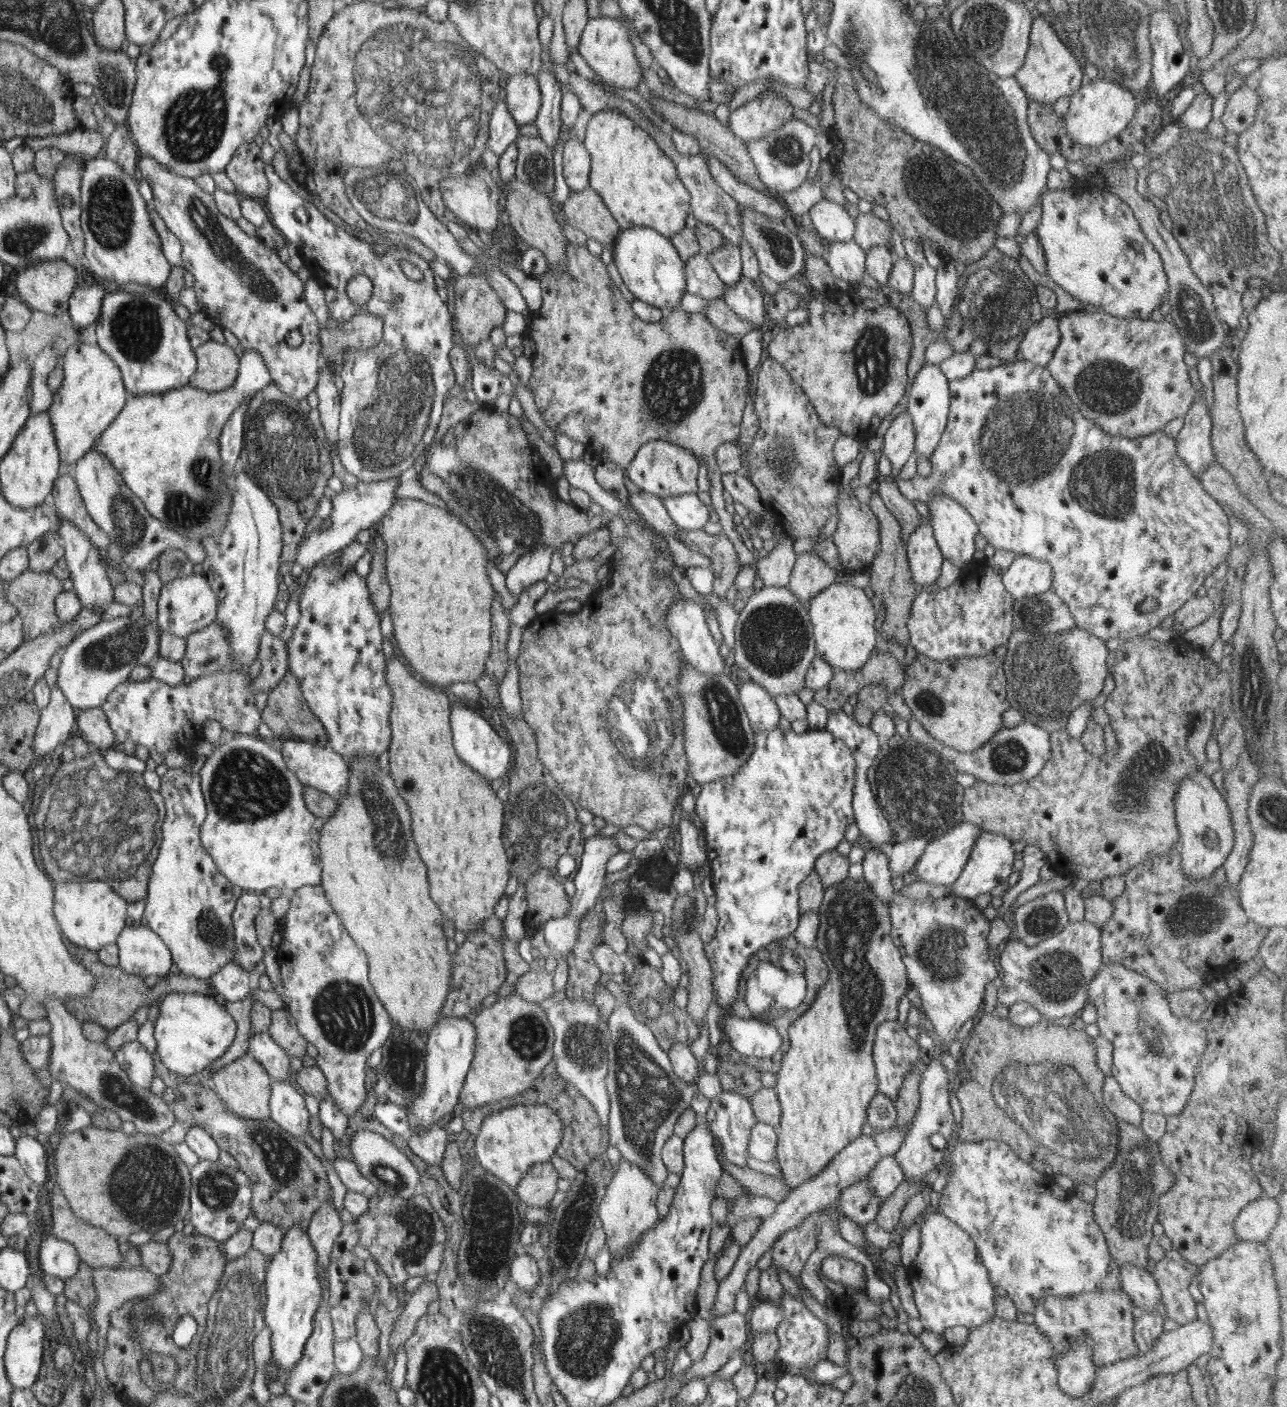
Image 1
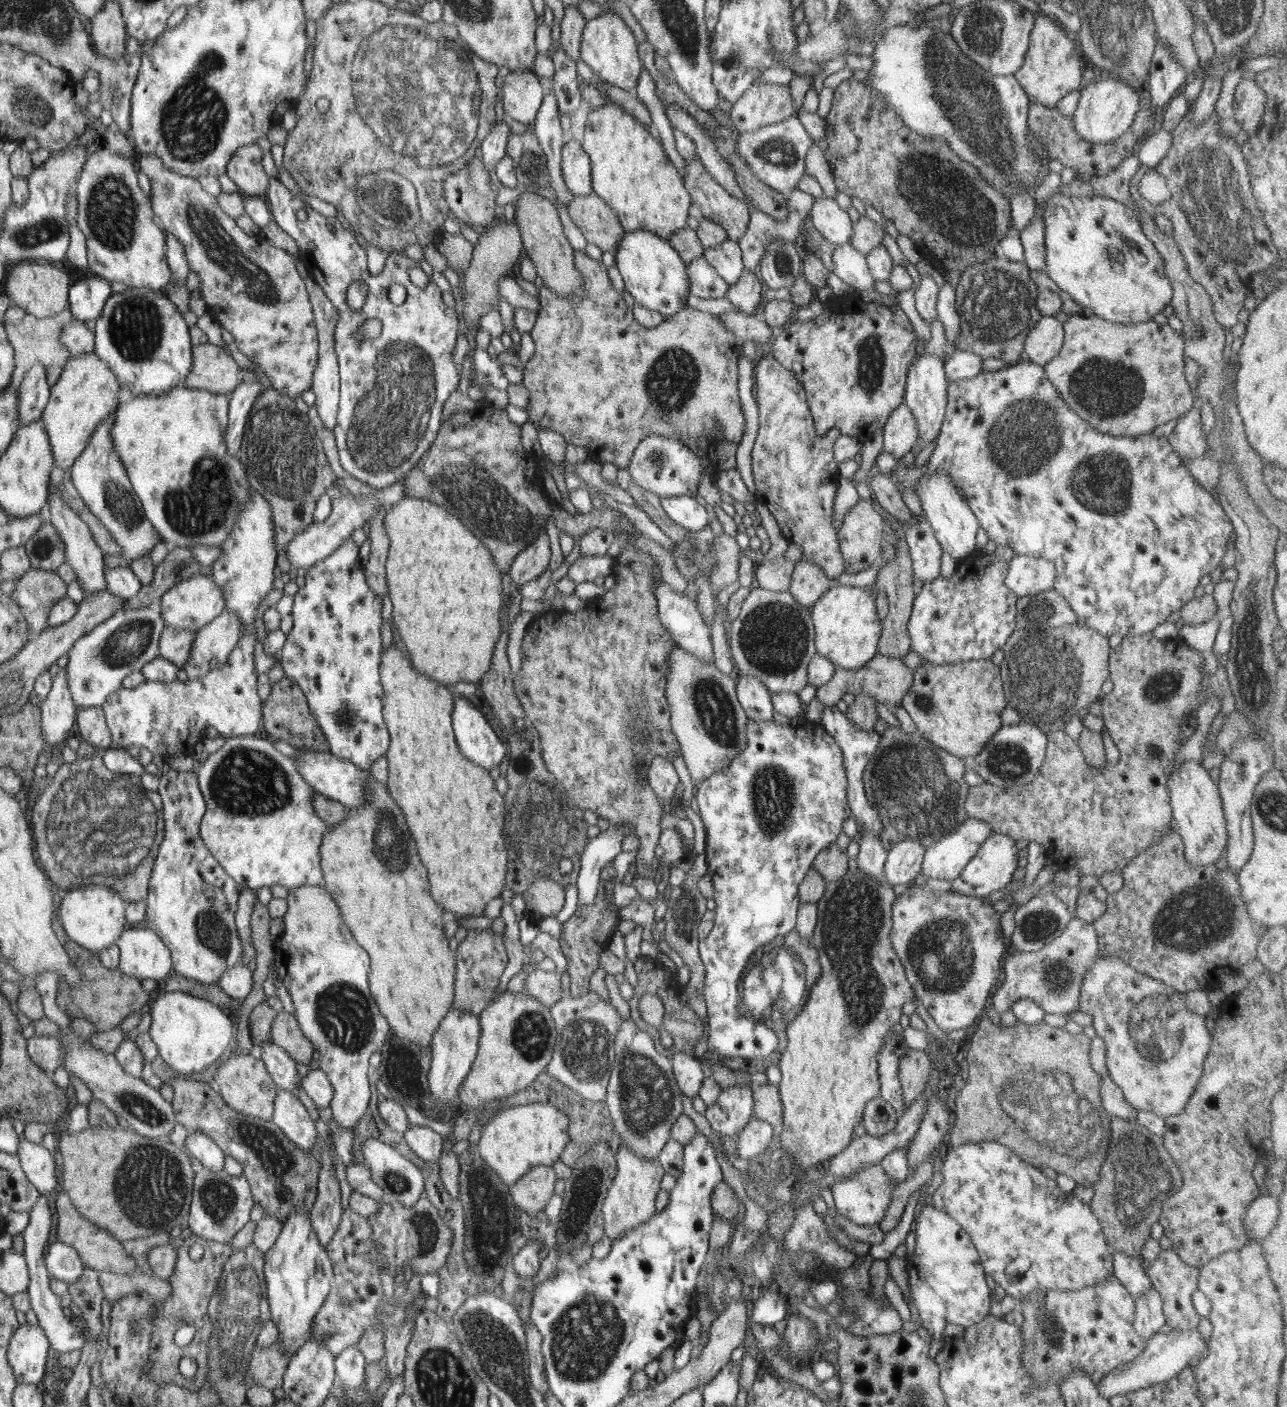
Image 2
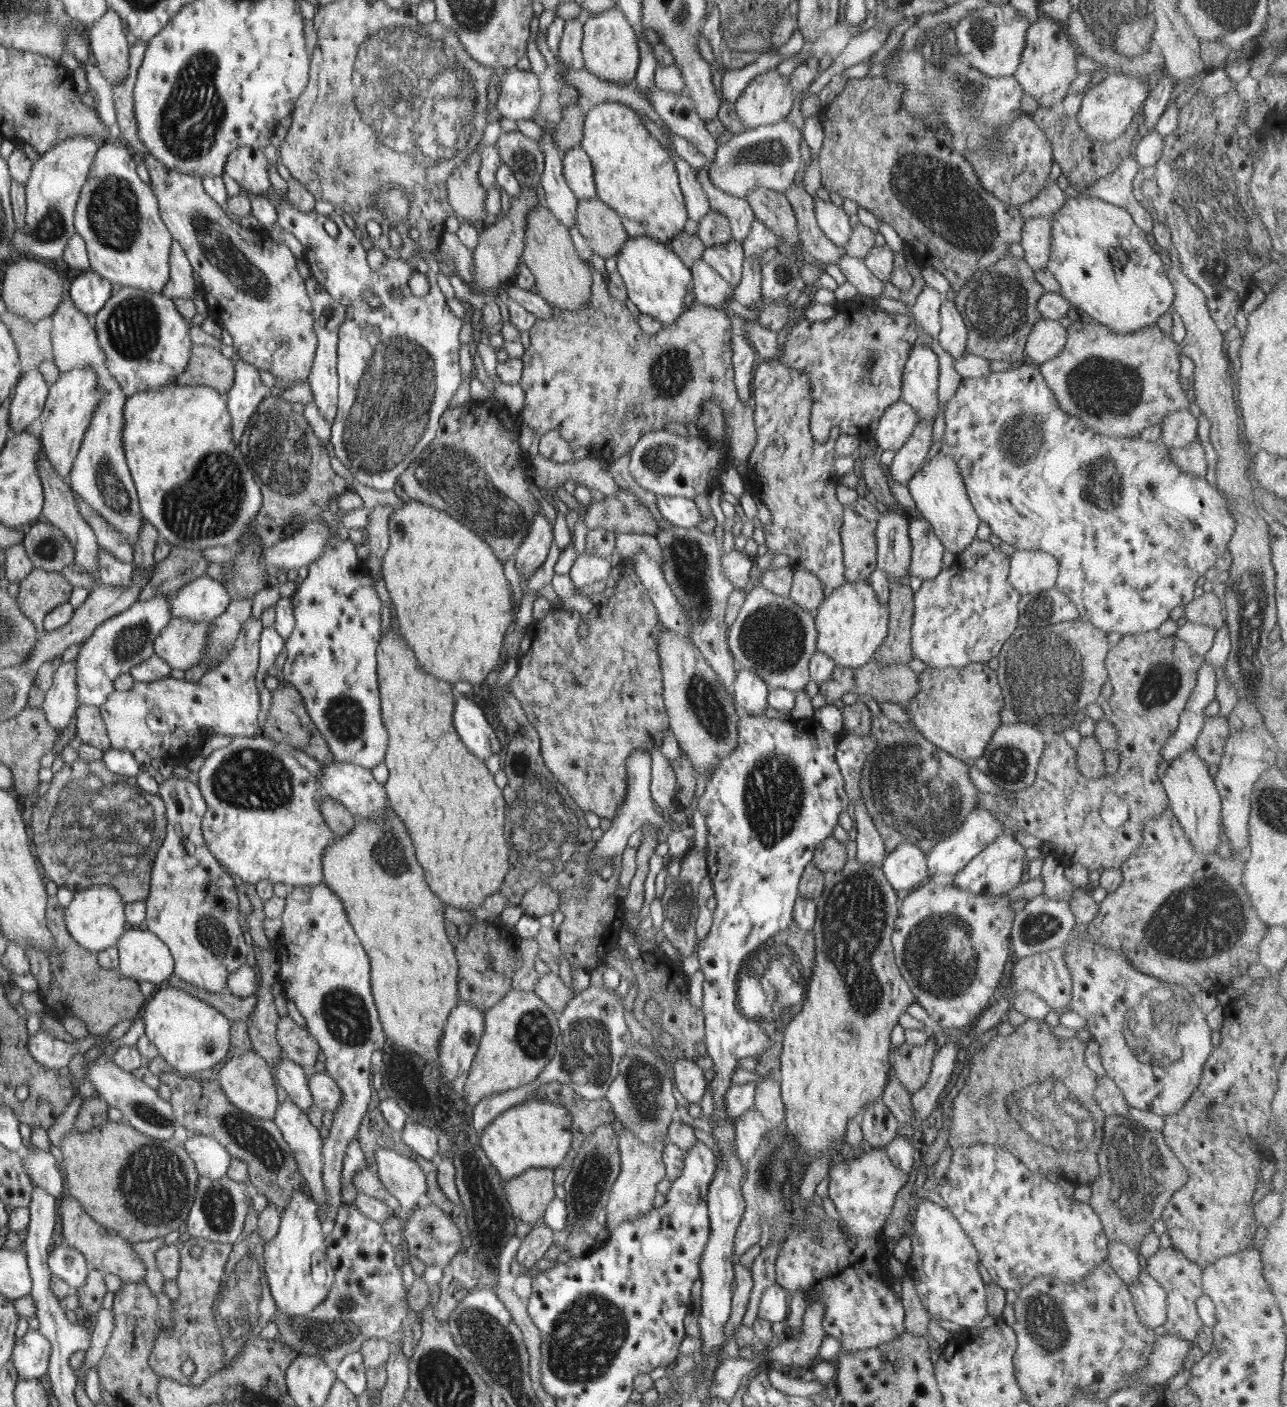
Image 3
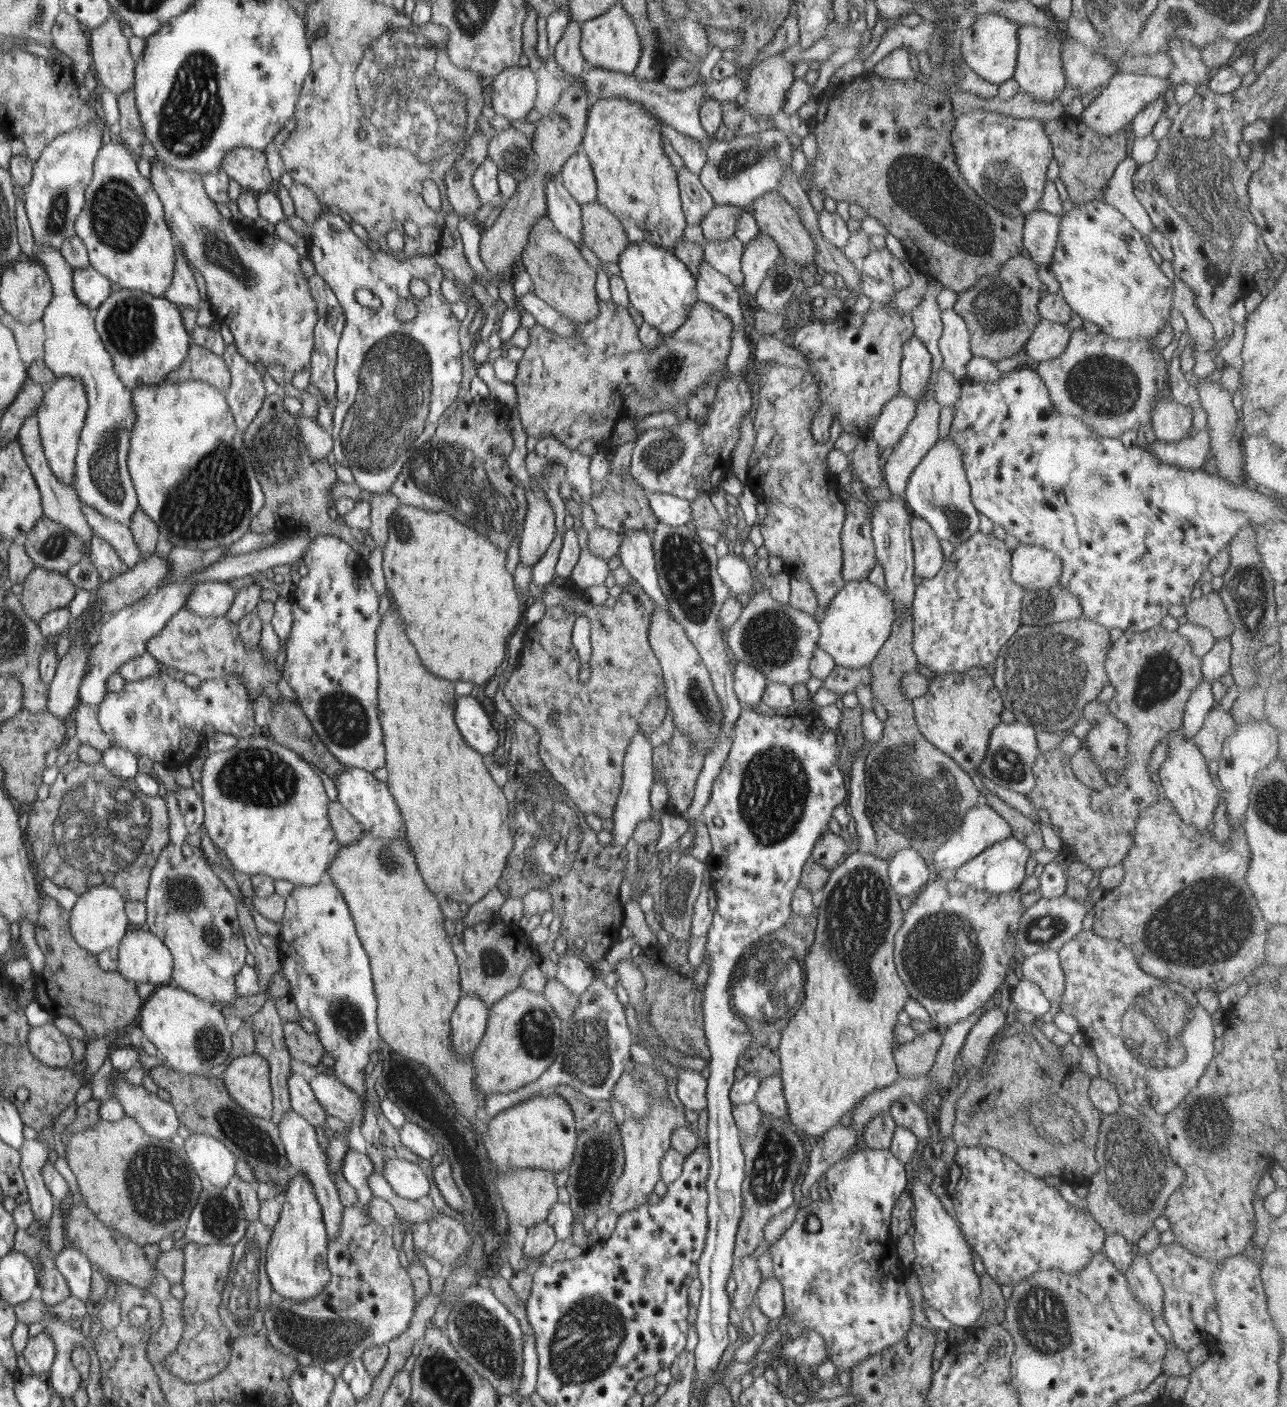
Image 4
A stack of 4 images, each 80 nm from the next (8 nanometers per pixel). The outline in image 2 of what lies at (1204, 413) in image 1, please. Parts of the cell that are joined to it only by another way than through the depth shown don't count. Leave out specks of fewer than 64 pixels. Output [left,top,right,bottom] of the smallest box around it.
[1167,408,1207,458]

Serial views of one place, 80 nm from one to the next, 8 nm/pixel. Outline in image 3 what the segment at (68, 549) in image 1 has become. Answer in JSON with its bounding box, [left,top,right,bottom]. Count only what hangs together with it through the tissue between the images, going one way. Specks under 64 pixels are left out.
[39,452,99,577]

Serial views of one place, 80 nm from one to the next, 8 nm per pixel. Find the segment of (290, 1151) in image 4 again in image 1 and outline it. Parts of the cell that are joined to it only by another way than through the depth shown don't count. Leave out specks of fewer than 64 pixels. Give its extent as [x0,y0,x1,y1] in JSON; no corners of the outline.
[270,1080,310,1139]

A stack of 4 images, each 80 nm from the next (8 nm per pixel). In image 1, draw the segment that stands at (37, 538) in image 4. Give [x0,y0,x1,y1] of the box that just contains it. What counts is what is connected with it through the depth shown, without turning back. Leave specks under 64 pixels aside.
[27,532,65,572]

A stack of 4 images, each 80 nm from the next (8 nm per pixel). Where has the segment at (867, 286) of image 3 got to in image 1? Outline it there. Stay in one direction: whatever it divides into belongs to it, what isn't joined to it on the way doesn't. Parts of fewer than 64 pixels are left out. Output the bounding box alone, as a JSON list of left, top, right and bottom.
[826,238,866,287]

